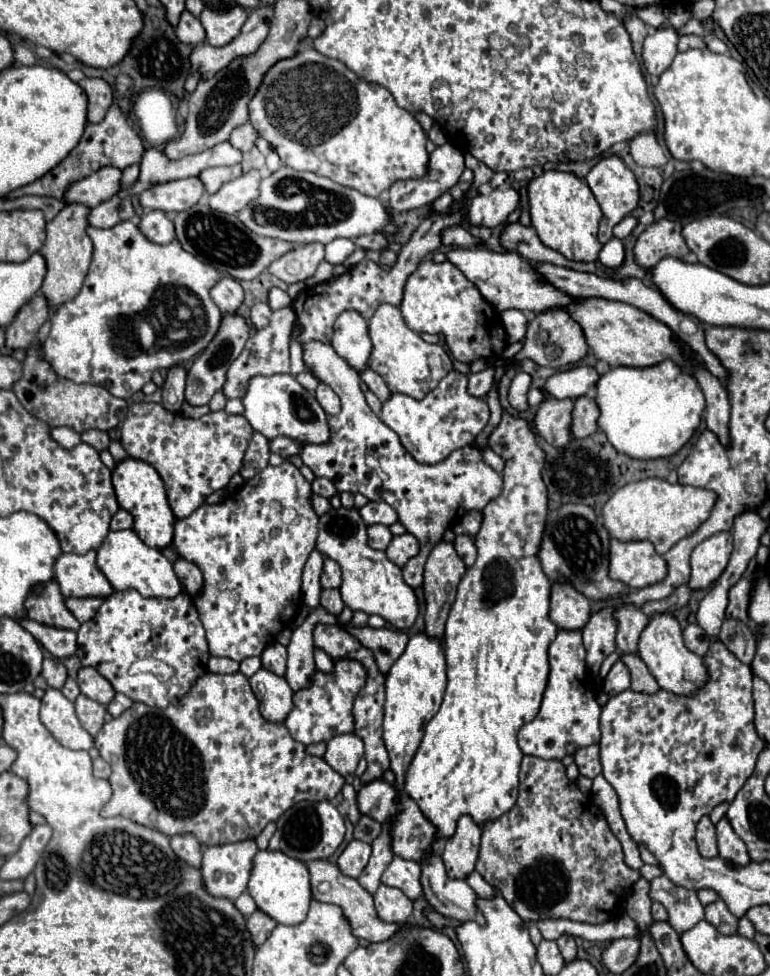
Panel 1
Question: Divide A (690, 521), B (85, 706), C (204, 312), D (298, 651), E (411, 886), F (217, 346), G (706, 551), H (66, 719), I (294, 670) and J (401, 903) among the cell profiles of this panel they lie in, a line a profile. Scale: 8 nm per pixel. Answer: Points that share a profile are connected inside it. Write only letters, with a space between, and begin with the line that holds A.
A
B
C
D I
E
F
G
H
J

